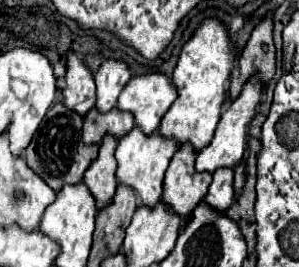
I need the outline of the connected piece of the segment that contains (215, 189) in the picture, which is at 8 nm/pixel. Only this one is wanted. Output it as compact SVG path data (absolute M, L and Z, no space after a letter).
M233 168L225 170L215 170L213 172L213 182L209 186L209 192L205 196L205 202L211 204L213 208L225 212L231 202L233 202Z

